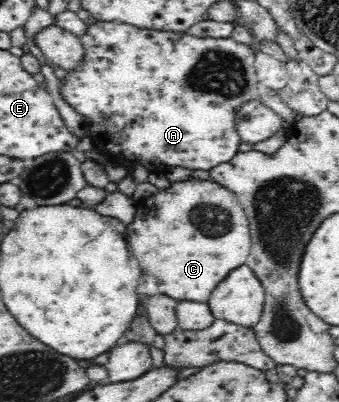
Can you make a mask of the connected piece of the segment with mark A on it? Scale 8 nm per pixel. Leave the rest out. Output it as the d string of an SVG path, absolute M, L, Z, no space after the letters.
M97 21L93 25L86 25L77 35L81 44L82 58L59 79L57 93L61 101L73 109L81 117L81 125L87 131L87 135L93 139L94 147L102 155L102 158L110 163L123 165L127 170L135 167L143 167L149 172L165 174L169 169L187 169L187 171L211 171L218 165L229 163L239 153L243 138L237 130L239 111L245 108L249 101L257 99L256 85L259 82L254 68L254 52L245 45L237 43L234 39L199 37L197 34L185 32L164 32L158 29L142 28L114 21Z

